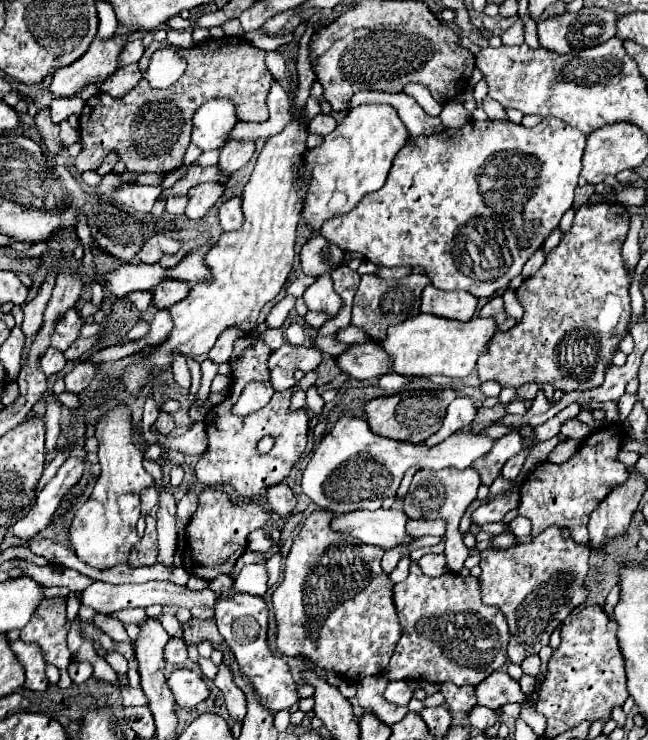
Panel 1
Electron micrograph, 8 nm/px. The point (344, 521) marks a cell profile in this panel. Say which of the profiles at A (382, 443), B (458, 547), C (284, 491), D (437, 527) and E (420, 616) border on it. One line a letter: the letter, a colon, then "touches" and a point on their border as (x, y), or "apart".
A: touches (358, 509)
B: touches (405, 514)
C: apart
D: touches (406, 530)
E: apart

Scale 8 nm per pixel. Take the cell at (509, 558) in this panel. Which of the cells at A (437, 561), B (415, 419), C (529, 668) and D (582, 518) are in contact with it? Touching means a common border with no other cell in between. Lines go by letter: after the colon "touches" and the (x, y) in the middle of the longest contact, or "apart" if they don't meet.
A: apart
B: apart
C: touches (527, 657)
D: touches (546, 528)

